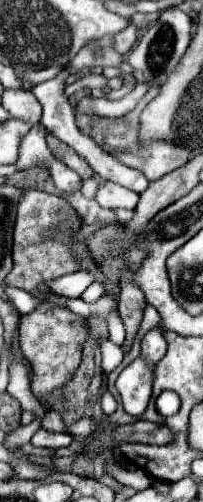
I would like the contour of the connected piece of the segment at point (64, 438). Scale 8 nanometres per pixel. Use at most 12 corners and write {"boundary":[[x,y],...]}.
{"boundary":[[37,429],[31,443],[35,447],[59,449],[69,446],[68,432],[49,433]]}

